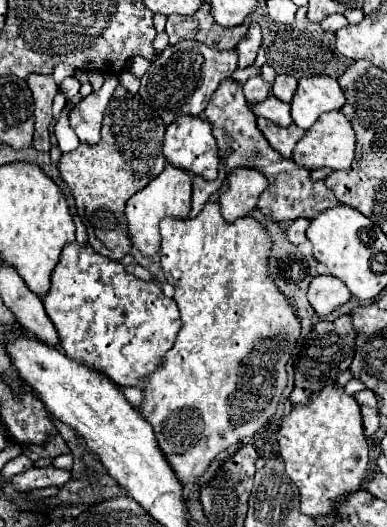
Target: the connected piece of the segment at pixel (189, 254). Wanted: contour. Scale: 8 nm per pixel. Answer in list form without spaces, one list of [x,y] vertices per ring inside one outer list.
[[[208,202],[192,220],[160,220],[160,266],[168,284],[174,286],[174,300],[182,326],[176,344],[166,352],[164,362],[144,378],[144,400],[140,414],[152,424],[162,454],[168,458],[182,486],[200,478],[210,462],[242,438],[254,436],[268,422],[286,388],[286,364],[302,348],[300,322],[294,308],[268,278],[270,234],[252,216],[232,224],[224,222],[220,206]]]

